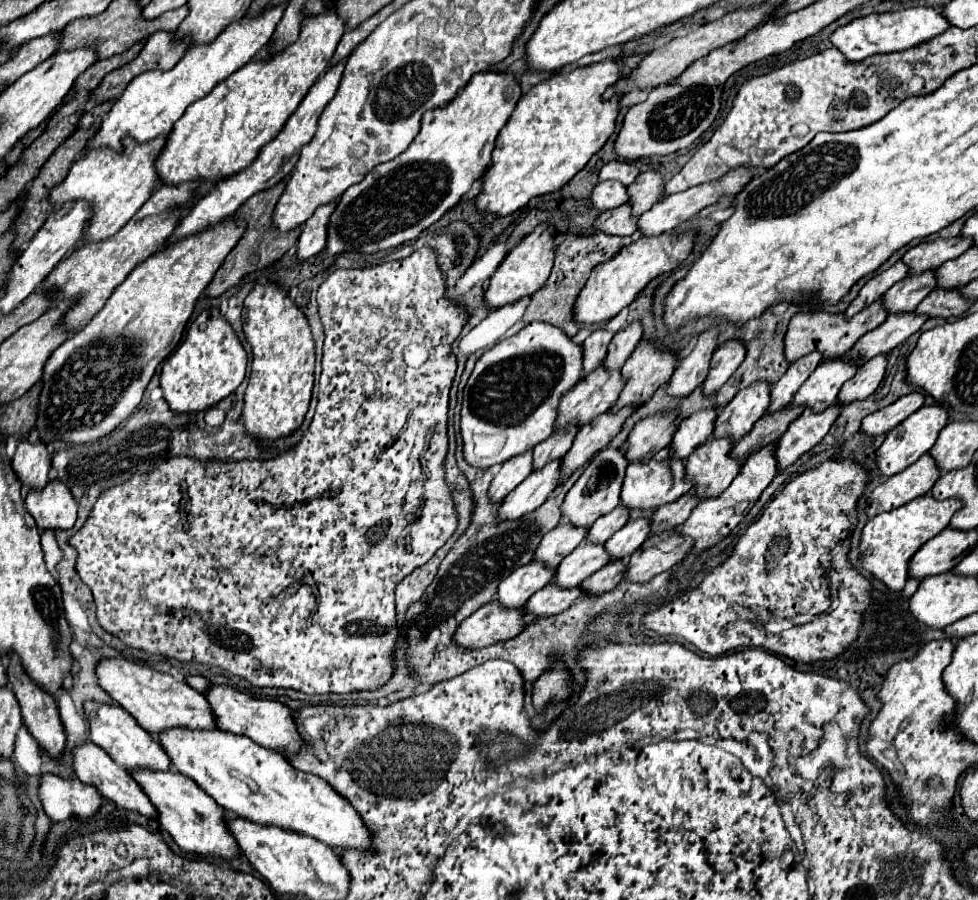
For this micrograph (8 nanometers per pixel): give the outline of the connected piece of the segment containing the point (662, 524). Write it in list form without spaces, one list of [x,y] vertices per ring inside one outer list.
[[[690,490],[684,496],[680,496],[676,502],[664,504],[664,508],[658,508],[652,516],[652,534],[660,534],[668,528],[684,524],[684,520],[688,520],[692,508],[696,508],[698,502],[700,498],[696,496],[694,490]]]

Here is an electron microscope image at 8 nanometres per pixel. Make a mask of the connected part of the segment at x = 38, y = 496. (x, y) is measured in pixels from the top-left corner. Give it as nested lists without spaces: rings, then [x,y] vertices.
[[[60,480],[48,482],[44,488],[30,488],[26,510],[34,516],[40,530],[72,528],[76,522],[76,500]]]

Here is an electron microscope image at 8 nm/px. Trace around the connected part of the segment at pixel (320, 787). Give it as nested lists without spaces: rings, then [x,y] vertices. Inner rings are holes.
[[[172,728],[160,732],[158,742],[172,766],[190,776],[208,796],[224,806],[224,810],[236,812],[258,824],[282,826],[308,834],[336,850],[366,848],[370,844],[368,828],[358,812],[348,800],[336,794],[328,782],[314,774],[294,770],[280,752],[268,750],[248,740],[248,736],[236,736],[222,730]]]

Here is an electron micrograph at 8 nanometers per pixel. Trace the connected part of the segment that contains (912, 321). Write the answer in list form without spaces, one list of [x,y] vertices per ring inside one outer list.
[[[908,312],[904,316],[888,316],[878,328],[866,332],[852,350],[858,350],[860,360],[866,362],[880,352],[890,352],[898,344],[902,344],[908,336],[912,336],[920,326],[928,320],[928,316],[920,316]]]

